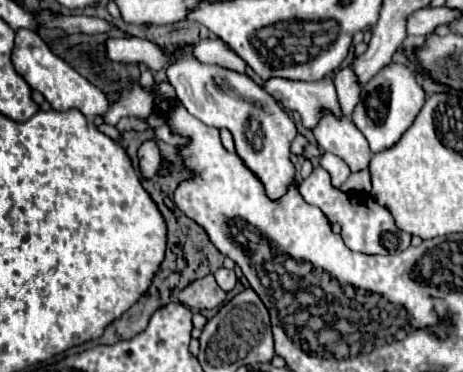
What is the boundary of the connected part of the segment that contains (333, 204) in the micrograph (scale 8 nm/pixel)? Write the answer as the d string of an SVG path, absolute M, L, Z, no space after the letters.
M314 165L312 175L298 185L298 191L306 203L320 207L330 223L338 223L342 227L340 235L348 249L366 255L396 255L402 253L406 247L410 247L412 235L400 231L394 225L394 219L390 211L386 211L386 207L380 207L372 197L362 197L362 195L356 197L344 193L342 189L336 189L330 183L330 173L320 165Z

